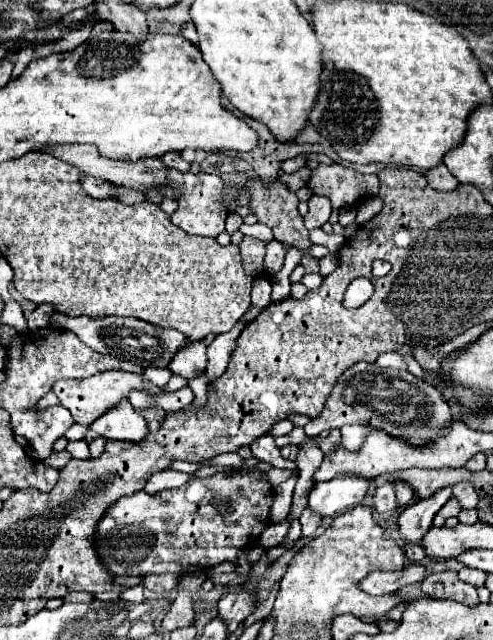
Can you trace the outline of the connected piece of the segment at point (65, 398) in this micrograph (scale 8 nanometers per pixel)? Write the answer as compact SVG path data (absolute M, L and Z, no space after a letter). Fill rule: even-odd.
M99 372L95 376L81 378L81 380L77 380L77 378L73 378L73 380L59 380L57 384L53 384L53 392L57 394L61 406L65 406L73 414L75 422L89 426L89 424L93 424L93 420L97 420L99 416L109 412L109 408L115 408L121 400L127 400L131 390L141 390L141 392L149 392L149 394L161 394L161 392L181 390L185 384L187 384L185 378L171 376L171 380L167 382L165 388L157 388L149 380L145 380L141 374L131 374L131 372Z

